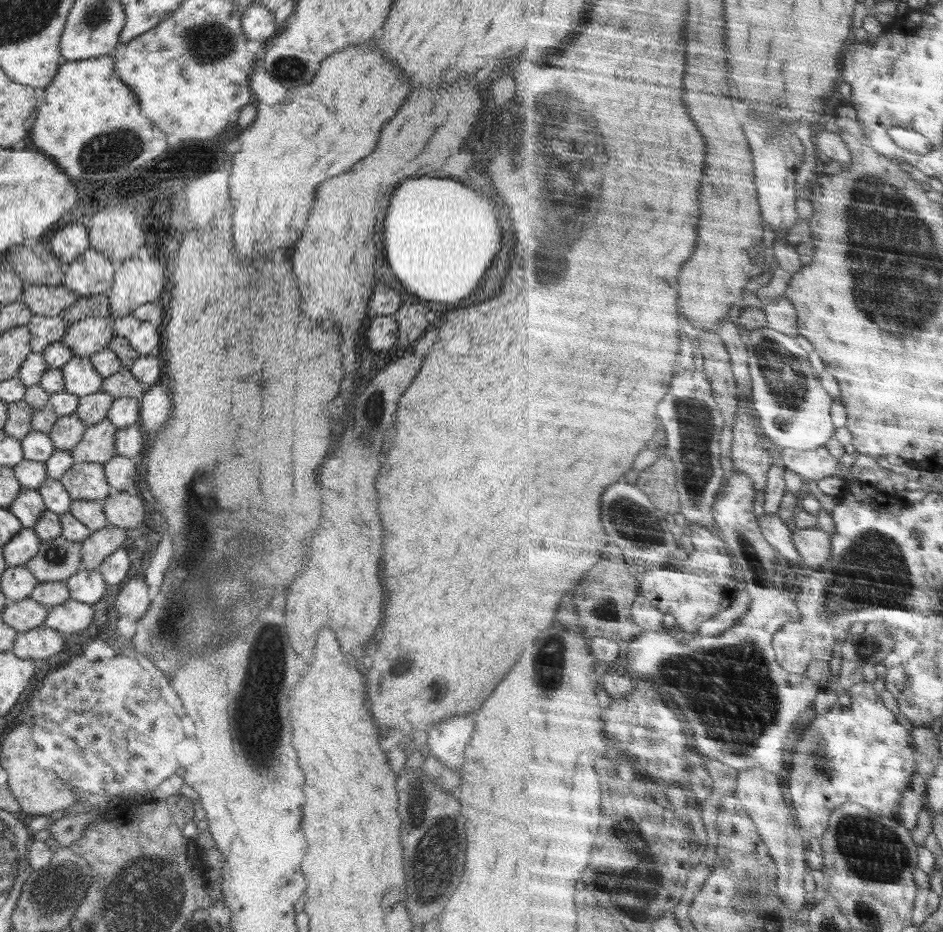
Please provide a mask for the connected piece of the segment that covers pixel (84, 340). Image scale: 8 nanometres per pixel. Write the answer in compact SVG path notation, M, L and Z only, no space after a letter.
M75 316L61 342L74 355L91 357L109 346L114 336L113 318Z

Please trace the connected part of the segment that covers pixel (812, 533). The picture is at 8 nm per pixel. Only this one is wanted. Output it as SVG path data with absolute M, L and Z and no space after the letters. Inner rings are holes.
M819 527L795 529L793 540L803 561L810 566L811 570L820 568L833 557L833 535L824 532Z

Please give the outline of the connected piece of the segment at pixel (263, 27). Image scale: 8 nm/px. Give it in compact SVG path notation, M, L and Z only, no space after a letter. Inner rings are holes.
M257 3L242 10L241 27L248 41L257 40L261 44L272 38L280 28L274 22L274 12Z

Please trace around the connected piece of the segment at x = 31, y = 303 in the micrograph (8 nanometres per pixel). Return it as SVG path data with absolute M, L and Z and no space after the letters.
M26 284L20 300L29 306L34 315L57 316L68 306L76 305L80 299L77 293L60 285Z

